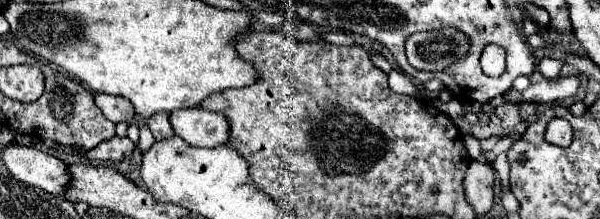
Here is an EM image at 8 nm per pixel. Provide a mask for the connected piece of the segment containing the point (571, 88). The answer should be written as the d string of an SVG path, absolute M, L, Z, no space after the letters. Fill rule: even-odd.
M575 76L571 78L557 78L557 80L547 80L543 78L537 84L531 84L527 90L515 90L511 88L503 98L507 100L509 106L523 106L523 104L551 104L561 98L573 96L579 88L579 80Z

